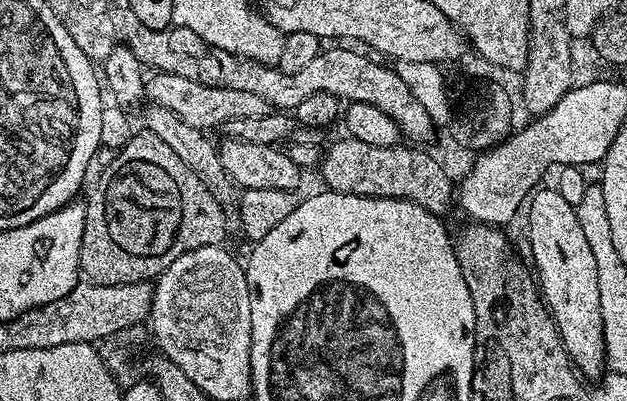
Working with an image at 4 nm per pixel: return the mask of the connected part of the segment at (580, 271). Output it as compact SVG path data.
M541 187L528 198L529 209L529 253L533 256L532 268L539 282L541 296L557 329L561 332L563 347L567 351L574 369L582 378L600 378L606 372L603 317L600 315L598 272L595 271L595 258L587 243L586 236L576 218L576 211L563 199L556 187Z

